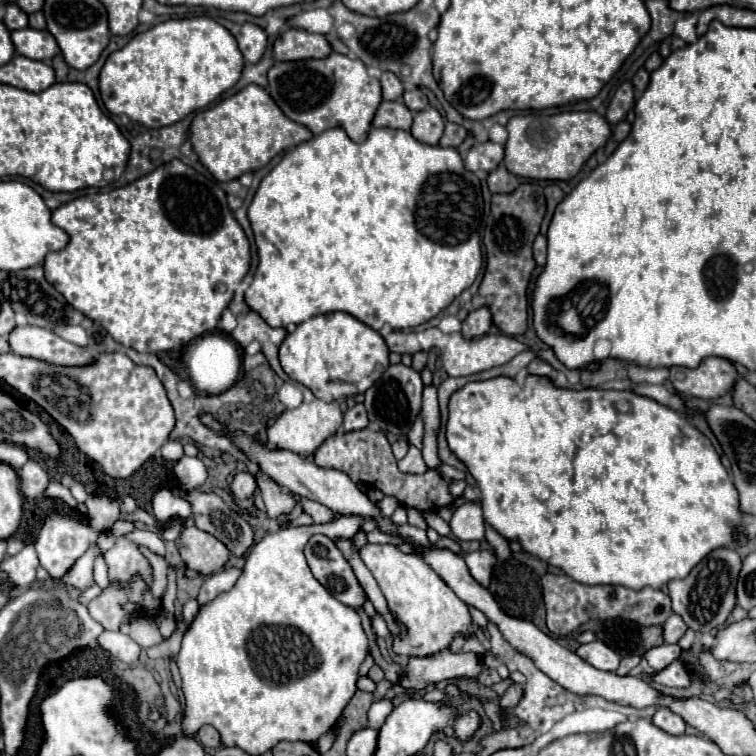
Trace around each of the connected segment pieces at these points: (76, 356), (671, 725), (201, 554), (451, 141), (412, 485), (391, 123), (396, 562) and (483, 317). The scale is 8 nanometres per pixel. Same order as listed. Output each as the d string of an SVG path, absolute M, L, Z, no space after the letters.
M37 326L15 328L9 334L9 344L11 352L17 356L43 360L55 366L85 366L97 360L95 354L63 340L49 328L37 328Z
M661 708L657 710L657 714L653 716L653 724L659 726L661 730L669 732L669 734L683 734L687 724L681 716L677 716L675 712L671 712L669 708Z
M195 526L183 528L179 540L179 554L187 568L193 568L205 576L223 568L223 564L229 560L227 546Z
M447 122L447 124L445 124L445 134L443 134L443 138L441 138L441 142L439 142L439 144L441 144L441 146L457 148L457 146L465 140L465 136L467 136L467 130L465 130L463 126Z
M369 428L335 434L315 452L315 462L321 468L333 468L345 472L353 482L365 482L371 488L379 488L383 494L399 500L401 506L415 506L421 510L439 510L443 506L451 506L453 494L449 492L449 480L445 480L435 470L425 474L403 474L397 468L397 460L391 452L391 444L387 442L383 432L373 432Z
M393 100L393 102L381 102L373 126L377 128L399 128L399 130L409 130L413 124L413 114L411 110L401 102L401 100Z
M365 544L361 548L361 558L365 560L367 568L373 570L373 576L377 580L377 584L383 590L389 610L395 616L395 620L401 624L401 634L395 636L395 644L393 650L397 654L405 654L405 656L429 656L435 652L441 652L445 648L449 648L451 638L461 632L461 634L471 634L471 616L467 610L467 604L463 600L457 598L457 594L417 556L417 554L405 554L401 552L397 546L393 544Z
M481 306L477 310L471 310L469 316L463 320L463 336L465 338L477 338L477 336L483 336L487 334L487 330L491 328L493 320L491 320L491 312L489 308Z

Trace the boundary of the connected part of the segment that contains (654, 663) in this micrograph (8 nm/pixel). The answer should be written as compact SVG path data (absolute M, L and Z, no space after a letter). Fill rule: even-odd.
M663 644L663 646L657 646L657 648L647 650L647 654L645 654L649 666L651 666L655 672L661 672L661 668L667 668L667 666L669 666L671 662L675 662L679 656L681 656L681 650L679 650L677 644Z

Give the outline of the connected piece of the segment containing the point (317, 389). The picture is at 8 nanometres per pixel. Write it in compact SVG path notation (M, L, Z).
M331 312L299 324L283 340L279 360L291 380L307 386L319 400L333 402L339 396L363 394L373 386L383 376L385 368L389 368L389 348L377 330L355 316L349 316L347 312Z

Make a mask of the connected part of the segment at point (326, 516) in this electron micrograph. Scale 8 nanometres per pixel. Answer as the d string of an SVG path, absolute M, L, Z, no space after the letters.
M301 500L301 506L303 506L303 510L317 522L317 524L321 524L321 522L331 522L331 520L335 520L335 518L339 518L339 514L335 514L335 512L331 512L329 508L325 508L323 504L319 504L319 502L313 502L313 500Z

